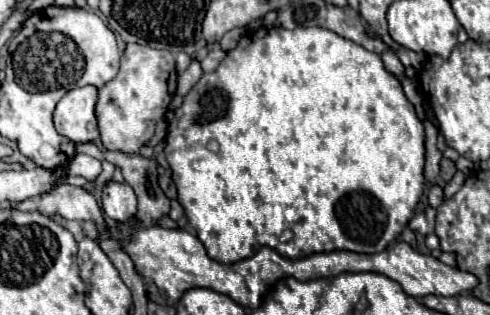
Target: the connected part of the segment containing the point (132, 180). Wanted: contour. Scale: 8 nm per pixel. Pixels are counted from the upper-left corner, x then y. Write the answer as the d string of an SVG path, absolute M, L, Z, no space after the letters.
M105 152L105 160L121 168L125 182L135 190L139 208L135 220L139 226L155 226L161 216L169 214L169 198L157 184L157 162L123 152Z

